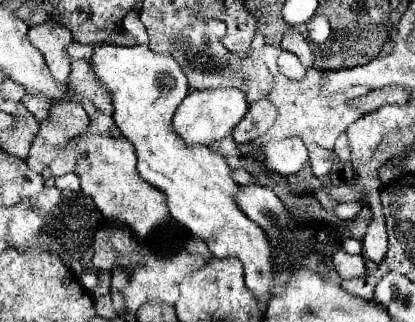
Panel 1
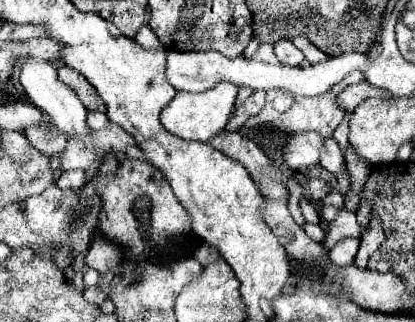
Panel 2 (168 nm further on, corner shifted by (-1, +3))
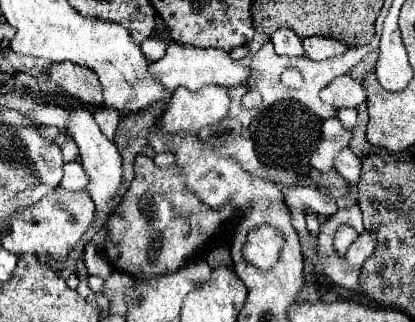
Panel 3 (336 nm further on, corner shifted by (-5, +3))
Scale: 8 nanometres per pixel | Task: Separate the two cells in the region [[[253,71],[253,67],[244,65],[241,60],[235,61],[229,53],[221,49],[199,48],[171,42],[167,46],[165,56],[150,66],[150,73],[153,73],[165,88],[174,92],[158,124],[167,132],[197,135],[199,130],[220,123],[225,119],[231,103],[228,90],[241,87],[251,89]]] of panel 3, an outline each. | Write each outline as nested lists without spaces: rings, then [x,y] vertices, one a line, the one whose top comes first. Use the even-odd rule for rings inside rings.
[[[177,42],[168,44],[165,56],[151,63],[150,66],[150,73],[153,73],[153,76],[157,77],[165,88],[173,92],[178,88],[186,88],[194,92],[209,84],[220,85],[226,87],[227,90],[241,87],[251,89],[254,79],[253,71],[253,67],[244,65],[241,60],[235,61],[229,53],[221,49],[199,48]]]
[[[205,85],[198,91],[178,88],[171,96],[158,124],[167,132],[187,132],[197,135],[199,130],[225,119],[231,103],[226,87]]]

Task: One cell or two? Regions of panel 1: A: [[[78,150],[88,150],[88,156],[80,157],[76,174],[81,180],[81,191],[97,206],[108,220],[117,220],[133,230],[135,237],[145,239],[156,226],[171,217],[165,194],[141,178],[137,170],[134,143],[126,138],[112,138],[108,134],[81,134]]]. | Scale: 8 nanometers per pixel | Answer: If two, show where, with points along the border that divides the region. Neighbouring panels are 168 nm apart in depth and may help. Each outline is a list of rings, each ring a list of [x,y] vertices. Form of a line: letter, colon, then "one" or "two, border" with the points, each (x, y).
A: one

